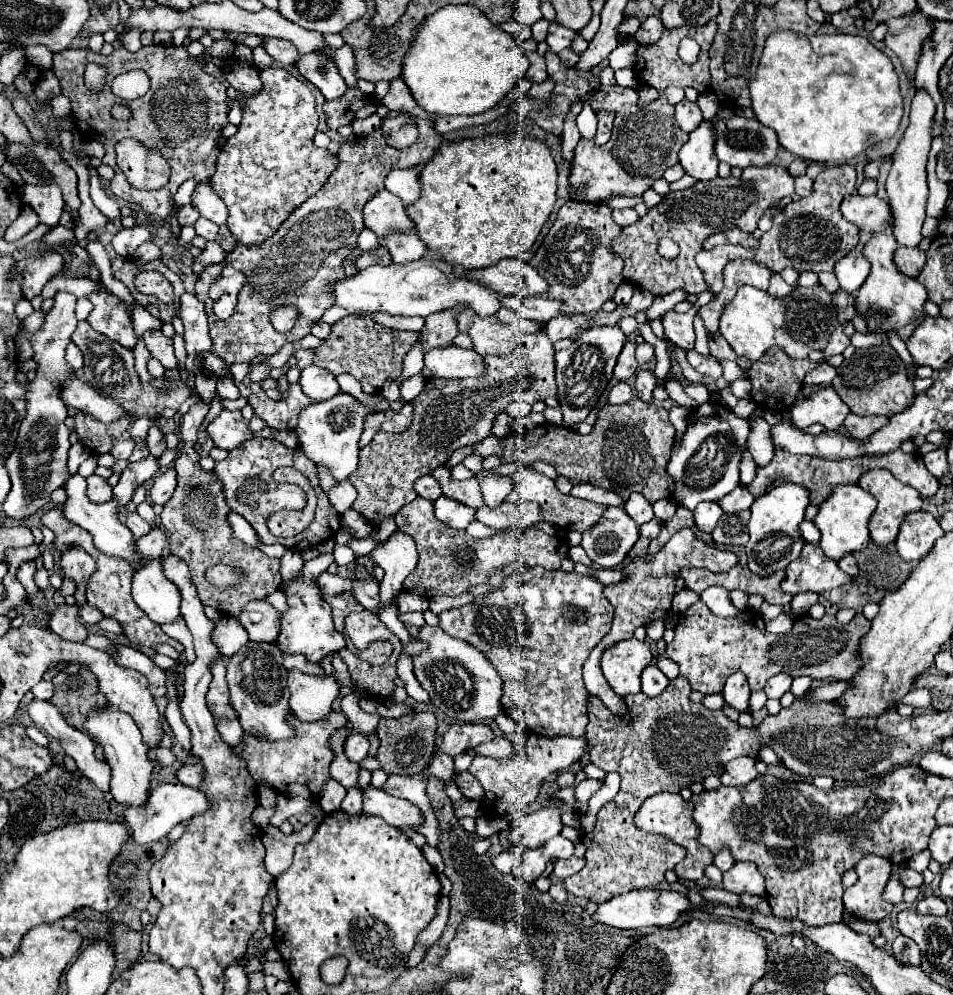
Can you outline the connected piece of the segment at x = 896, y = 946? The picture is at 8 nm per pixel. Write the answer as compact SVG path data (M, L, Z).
M901 934L893 942L893 956L903 964L921 964L919 946L911 938L905 938Z

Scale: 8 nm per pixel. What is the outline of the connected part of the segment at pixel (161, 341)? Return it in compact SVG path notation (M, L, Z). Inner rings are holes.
M149 330L143 334L143 342L153 358L157 358L167 370L173 370L177 366L177 358L173 354L173 342L163 336L161 330Z

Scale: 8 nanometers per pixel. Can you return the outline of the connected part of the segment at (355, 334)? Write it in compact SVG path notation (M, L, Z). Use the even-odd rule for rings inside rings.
M347 316L333 324L329 338L315 348L315 364L333 374L353 374L361 382L365 394L379 394L379 388L387 380L401 376L403 358L415 344L417 336L417 332L385 328L367 316Z

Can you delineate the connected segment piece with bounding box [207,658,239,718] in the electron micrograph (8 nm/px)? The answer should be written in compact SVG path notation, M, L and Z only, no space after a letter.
M218 658L211 666L212 681L207 692L207 706L213 708L215 716L225 718L237 718L239 714L231 708L229 696L227 696L226 666L222 658Z

